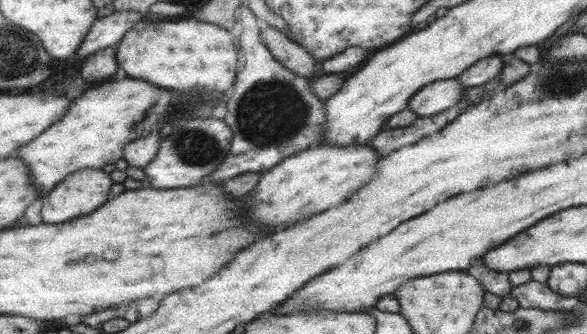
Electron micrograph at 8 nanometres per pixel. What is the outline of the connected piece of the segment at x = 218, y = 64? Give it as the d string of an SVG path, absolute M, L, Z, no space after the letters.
M191 17L189 19L171 21L151 21L142 19L138 25L134 25L128 31L128 35L118 45L118 60L130 77L152 81L164 89L182 91L186 95L196 93L220 93L220 95L231 95L232 87L238 80L238 63L240 63L240 49L236 43L236 32L222 27L220 24L208 23Z

